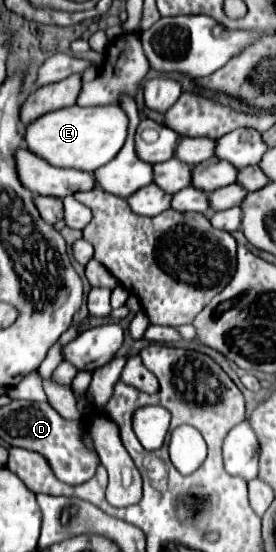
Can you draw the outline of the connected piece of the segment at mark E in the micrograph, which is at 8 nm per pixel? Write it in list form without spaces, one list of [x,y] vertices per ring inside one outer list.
[[[116,104],[94,108],[70,106],[56,112],[48,112],[42,118],[38,118],[34,124],[26,128],[24,138],[34,154],[38,154],[54,166],[94,172],[96,168],[108,164],[120,152],[128,136],[128,122],[130,120],[126,112]]]

